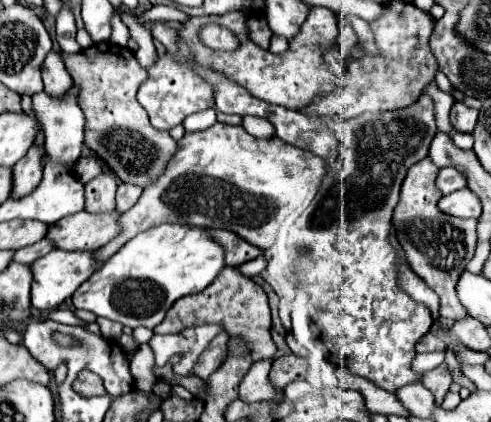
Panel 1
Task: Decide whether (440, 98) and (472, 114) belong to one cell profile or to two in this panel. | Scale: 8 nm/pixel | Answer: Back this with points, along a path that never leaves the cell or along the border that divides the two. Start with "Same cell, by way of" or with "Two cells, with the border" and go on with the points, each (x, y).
Two cells, with the border (455, 101), (455, 103), (452, 105), (452, 108), (450, 109), (449, 116), (449, 122), (451, 123), (451, 126), (455, 129), (455, 132)

